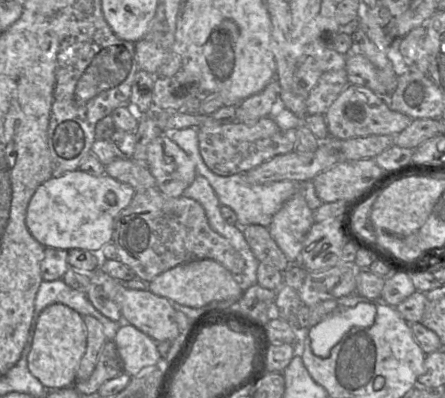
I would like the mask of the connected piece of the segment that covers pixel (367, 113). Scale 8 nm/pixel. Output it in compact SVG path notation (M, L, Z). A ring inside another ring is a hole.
M349 84L325 113L329 138L349 140L370 135L396 136L412 122L412 118L390 108L387 98L370 89Z

